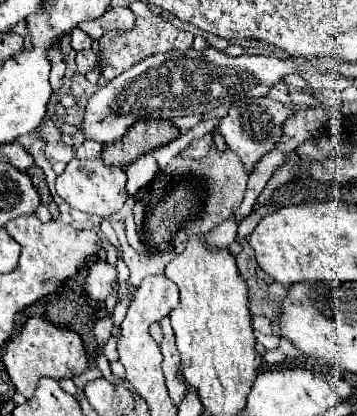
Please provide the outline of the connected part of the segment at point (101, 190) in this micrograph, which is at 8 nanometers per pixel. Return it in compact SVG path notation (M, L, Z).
M74 157L66 165L64 173L56 177L56 193L70 207L104 219L120 211L126 199L130 197L126 191L126 173L120 167L108 167L100 159L78 159L78 157Z

